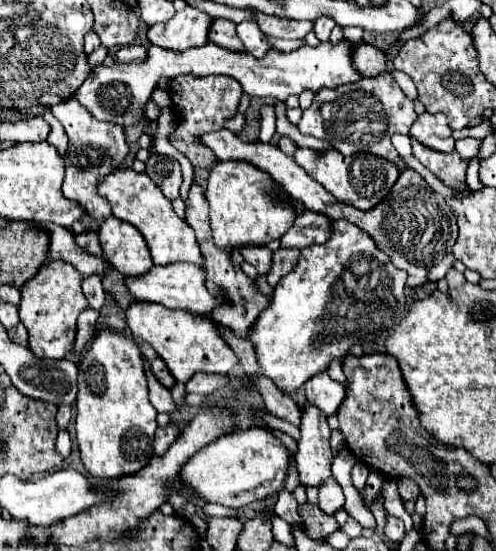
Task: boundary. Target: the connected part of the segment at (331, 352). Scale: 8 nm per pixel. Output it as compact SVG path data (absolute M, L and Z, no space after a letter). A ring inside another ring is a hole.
M341 219L331 221L331 237L321 245L311 245L301 249L301 257L297 267L285 275L271 297L271 303L253 327L249 329L249 339L257 353L259 375L271 379L279 391L285 395L295 393L299 387L307 383L313 375L327 371L331 361L347 359L347 353L353 345L361 345L371 349L373 353L383 351L383 343L391 331L399 325L405 315L405 281L407 273L391 265L387 253L383 253L371 235L363 229L355 227L355 223Z

